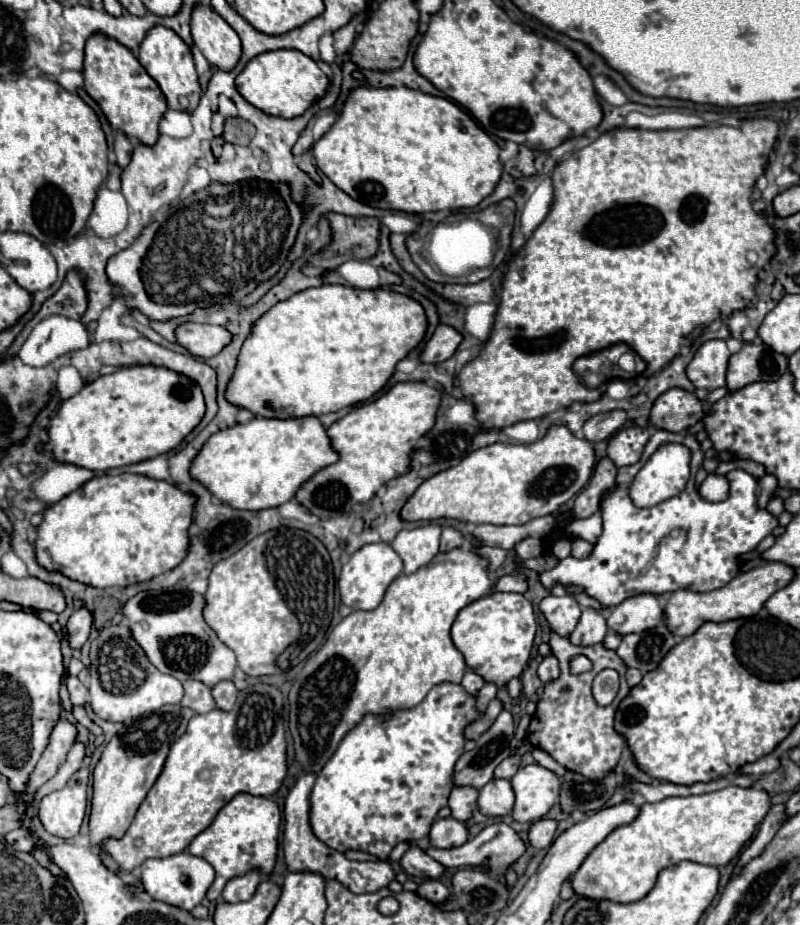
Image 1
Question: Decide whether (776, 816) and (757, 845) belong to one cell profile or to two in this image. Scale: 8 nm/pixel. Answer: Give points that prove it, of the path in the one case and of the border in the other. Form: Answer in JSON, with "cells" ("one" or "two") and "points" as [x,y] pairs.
{"cells":"one","points":[[766,829]]}

